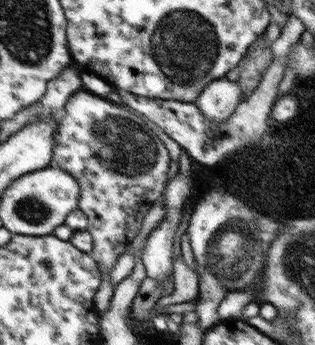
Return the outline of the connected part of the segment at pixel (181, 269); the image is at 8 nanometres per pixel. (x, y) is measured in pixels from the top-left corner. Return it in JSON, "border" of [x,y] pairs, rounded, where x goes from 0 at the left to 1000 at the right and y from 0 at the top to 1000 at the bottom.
{"border":[[[575,745],[549,759],[552,846],[533,858],[511,861],[498,887],[552,884],[552,878],[584,878],[590,872],[622,872],[632,861],[632,809],[610,777],[584,762]]]}

